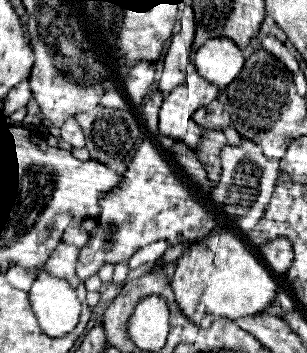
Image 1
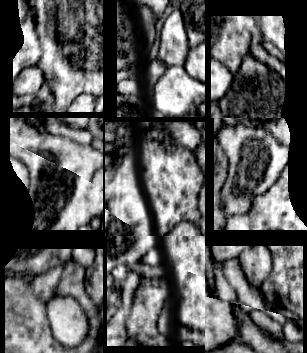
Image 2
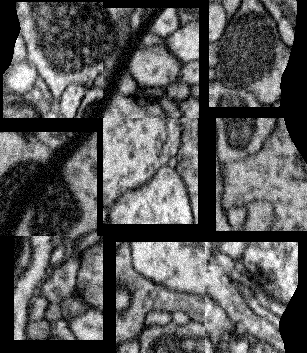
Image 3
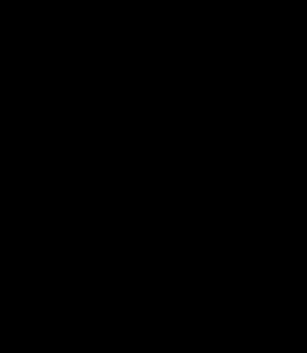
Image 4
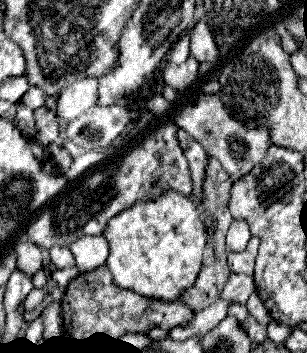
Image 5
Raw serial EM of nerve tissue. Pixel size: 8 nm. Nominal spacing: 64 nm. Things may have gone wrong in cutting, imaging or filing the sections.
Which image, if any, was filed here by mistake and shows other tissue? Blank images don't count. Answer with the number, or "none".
none

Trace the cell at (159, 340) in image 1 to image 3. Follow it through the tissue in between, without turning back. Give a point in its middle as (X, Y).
(121, 299)

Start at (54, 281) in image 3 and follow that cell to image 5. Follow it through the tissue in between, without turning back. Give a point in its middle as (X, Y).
(53, 323)

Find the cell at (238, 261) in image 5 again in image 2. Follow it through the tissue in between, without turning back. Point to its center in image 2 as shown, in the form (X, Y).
(256, 263)

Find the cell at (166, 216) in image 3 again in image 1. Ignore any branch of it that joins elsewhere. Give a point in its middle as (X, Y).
(223, 258)

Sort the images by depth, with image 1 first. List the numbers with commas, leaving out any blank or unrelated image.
1, 2, 3, 5

